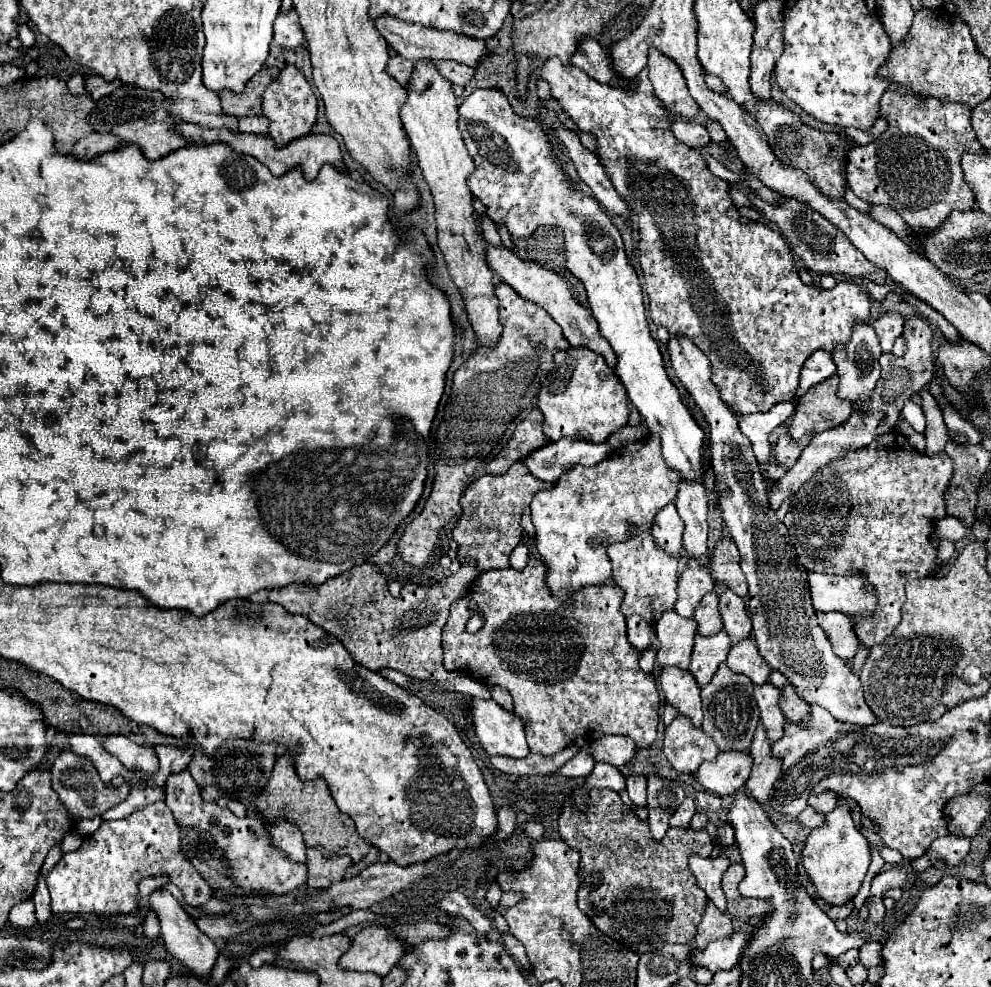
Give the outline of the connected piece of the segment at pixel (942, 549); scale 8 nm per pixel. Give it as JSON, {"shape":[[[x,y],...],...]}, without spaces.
{"shape":[[[942,539],[942,541],[940,541],[940,547],[938,547],[938,563],[936,563],[938,571],[942,569],[942,565],[944,565],[952,555],[954,555],[954,541]]]}

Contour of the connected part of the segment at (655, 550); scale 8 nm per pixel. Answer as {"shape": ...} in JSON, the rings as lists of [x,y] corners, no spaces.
{"shape":[[[632,529],[626,541],[608,545],[608,557],[614,571],[614,581],[626,593],[622,601],[622,613],[626,617],[636,613],[654,625],[666,609],[674,607],[680,559],[674,555],[666,555],[662,547],[654,543],[650,529]]]}

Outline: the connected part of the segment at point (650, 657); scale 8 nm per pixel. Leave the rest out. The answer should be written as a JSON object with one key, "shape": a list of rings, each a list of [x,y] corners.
{"shape":[[[656,641],[652,643],[652,647],[648,647],[646,651],[640,653],[640,669],[644,673],[652,673],[654,663],[656,663],[656,653],[658,653],[658,643]]]}

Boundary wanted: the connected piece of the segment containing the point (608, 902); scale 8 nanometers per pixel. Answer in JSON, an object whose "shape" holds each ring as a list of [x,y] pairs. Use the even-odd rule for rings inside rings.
{"shape":[[[592,789],[588,805],[588,809],[578,811],[572,803],[566,803],[558,817],[562,841],[568,843],[570,849],[580,853],[580,911],[592,921],[598,931],[610,935],[638,955],[656,951],[666,943],[690,943],[698,931],[698,923],[706,911],[708,899],[688,869],[688,855],[694,851],[712,853],[712,839],[708,837],[708,833],[692,829],[670,829],[668,839],[654,841],[646,823],[638,819],[638,815],[612,789]]]}

